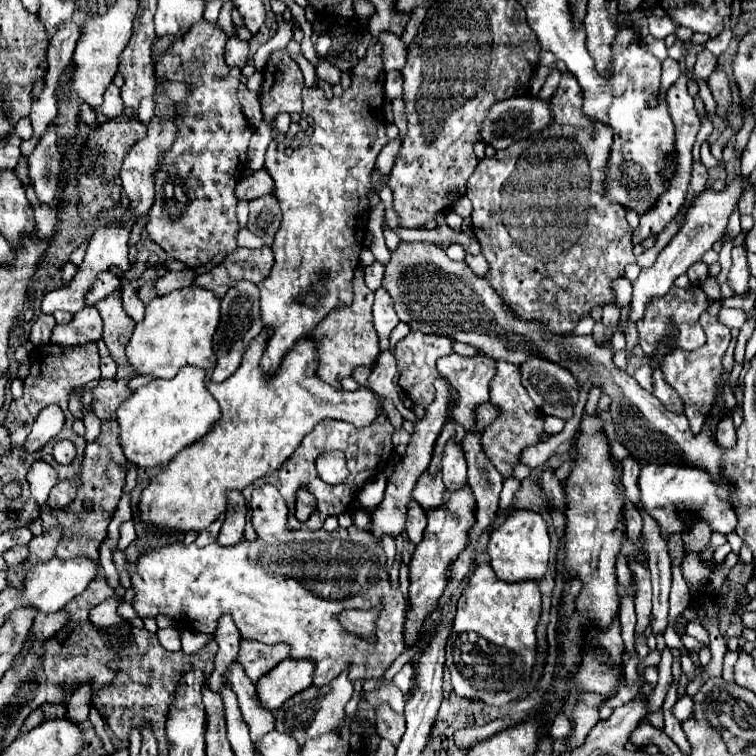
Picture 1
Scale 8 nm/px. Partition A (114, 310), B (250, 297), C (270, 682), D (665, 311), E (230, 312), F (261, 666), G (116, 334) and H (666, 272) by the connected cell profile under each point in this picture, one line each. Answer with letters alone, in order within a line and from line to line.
A G
B E
C
D
F
H

